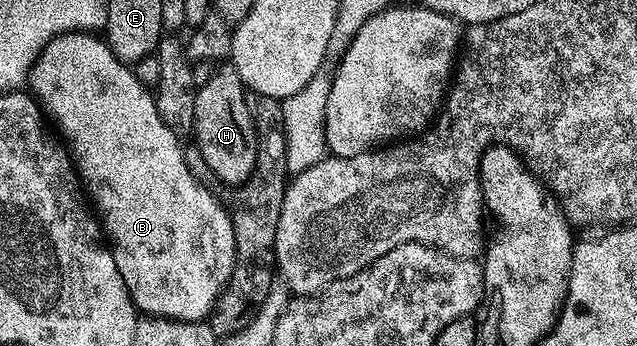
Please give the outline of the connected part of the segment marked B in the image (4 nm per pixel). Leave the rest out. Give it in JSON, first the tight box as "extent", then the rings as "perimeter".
{"extent":[27,32,237,322],"perimeter":[[[93,32],[60,34],[55,40],[51,40],[51,44],[47,44],[47,48],[43,48],[43,52],[35,60],[33,71],[29,73],[27,86],[32,97],[37,99],[43,107],[44,113],[52,119],[55,126],[55,121],[57,121],[56,129],[72,157],[84,189],[99,215],[99,221],[111,243],[111,249],[115,256],[115,268],[119,268],[119,276],[123,276],[123,284],[127,284],[127,292],[131,296],[134,306],[145,316],[175,318],[181,322],[200,322],[208,319],[209,311],[217,303],[219,295],[225,291],[229,279],[233,277],[233,268],[237,264],[237,233],[233,230],[233,222],[229,218],[228,209],[222,205],[219,198],[216,198],[218,195],[214,191],[206,189],[205,186],[198,186],[195,178],[191,176],[185,163],[182,143],[177,143],[178,135],[167,124],[163,124],[157,111],[154,95],[133,75],[132,69],[126,63],[117,59],[115,52],[104,37]]]}

